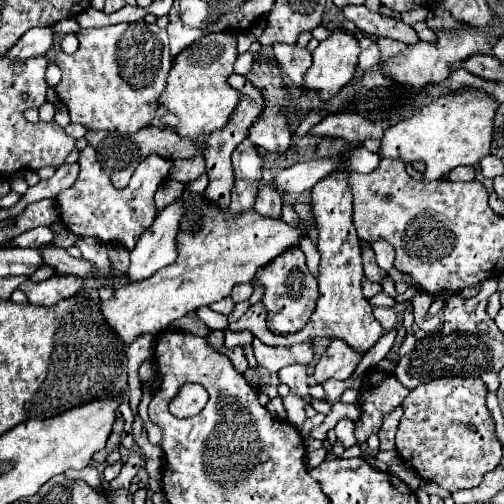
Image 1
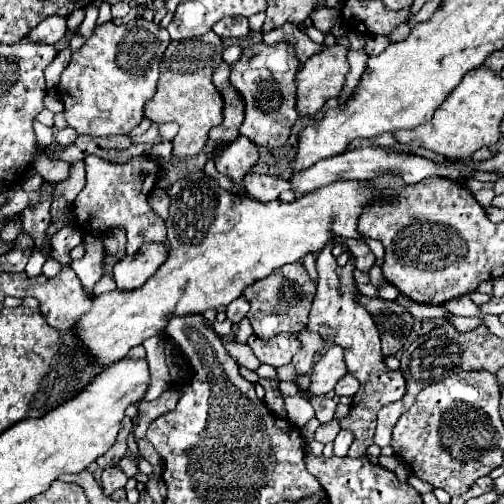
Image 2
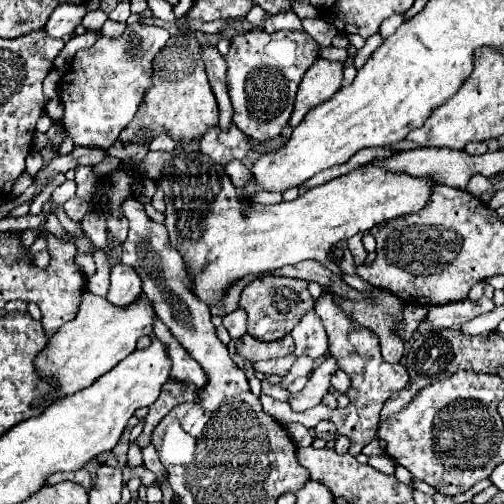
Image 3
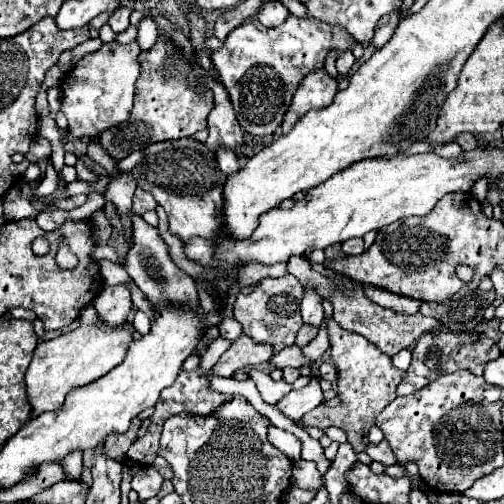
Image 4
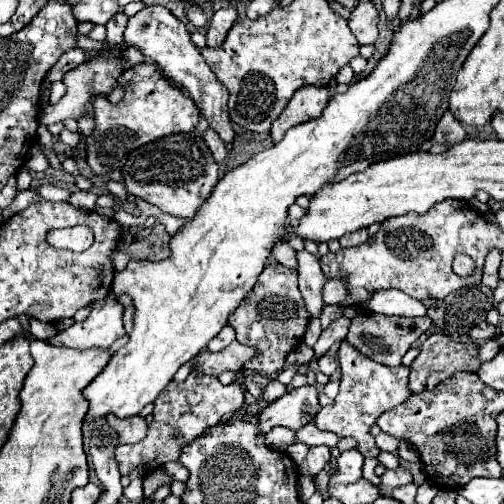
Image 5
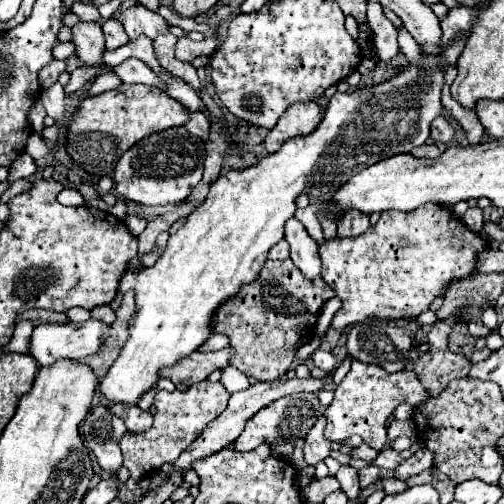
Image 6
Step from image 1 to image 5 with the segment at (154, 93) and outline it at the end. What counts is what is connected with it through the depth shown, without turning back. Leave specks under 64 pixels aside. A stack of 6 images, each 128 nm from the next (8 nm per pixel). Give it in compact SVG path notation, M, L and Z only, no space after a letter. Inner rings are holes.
M98 54L92 62L84 62L80 66L76 66L74 70L66 72L64 74L64 84L66 84L66 94L60 98L58 104L48 104L40 110L40 124L48 126L48 124L56 124L56 122L62 122L66 118L78 118L86 112L94 114L92 112L92 104L90 104L90 98L92 96L98 96L98 94L106 94L110 102L120 102L122 100L122 94L124 90L116 84L118 76L122 74L122 66L120 66L120 58L118 56L112 56L112 54Z

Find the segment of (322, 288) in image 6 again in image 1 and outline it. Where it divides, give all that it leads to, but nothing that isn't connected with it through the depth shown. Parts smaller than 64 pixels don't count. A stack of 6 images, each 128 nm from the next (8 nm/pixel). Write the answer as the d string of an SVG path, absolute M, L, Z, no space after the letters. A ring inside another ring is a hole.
M294 248L292 252L284 252L276 260L272 260L272 264L260 268L256 272L254 282L264 286L264 290L266 290L262 296L262 304L268 310L266 324L268 324L270 332L286 336L286 334L294 334L300 328L304 328L304 324L308 322L310 314L316 308L318 284L316 284L316 278L310 274L310 270L306 266L306 256L300 248Z

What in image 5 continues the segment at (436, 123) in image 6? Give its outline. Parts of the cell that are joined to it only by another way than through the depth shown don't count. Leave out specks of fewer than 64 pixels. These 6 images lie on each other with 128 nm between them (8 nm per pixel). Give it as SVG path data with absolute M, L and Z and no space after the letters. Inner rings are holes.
M446 112L446 114L440 118L440 122L438 122L438 126L436 126L436 132L434 132L434 136L432 136L432 140L436 140L438 144L446 144L446 146L458 144L458 142L462 142L464 138L466 138L464 126L462 126L454 116L450 116L450 112Z

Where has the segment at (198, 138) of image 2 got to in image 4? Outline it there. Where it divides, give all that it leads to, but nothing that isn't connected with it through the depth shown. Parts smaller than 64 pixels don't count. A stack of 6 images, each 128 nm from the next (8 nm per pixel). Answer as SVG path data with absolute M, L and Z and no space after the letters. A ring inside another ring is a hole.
M158 36L156 44L140 54L140 64L142 72L140 80L136 80L136 96L130 118L100 136L100 144L106 154L118 162L134 150L150 146L150 142L176 140L204 130L206 116L212 110L212 96L208 96L208 92L198 94L184 84L184 72L188 70L188 66L184 64L184 60L180 60L180 54L164 36Z

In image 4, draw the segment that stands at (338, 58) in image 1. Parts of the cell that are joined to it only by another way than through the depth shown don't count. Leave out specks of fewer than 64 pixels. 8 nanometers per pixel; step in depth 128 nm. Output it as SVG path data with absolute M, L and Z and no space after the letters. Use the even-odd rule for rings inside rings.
M316 70L310 72L310 76L306 76L300 84L300 88L294 94L294 100L282 120L282 134L288 134L292 130L292 126L310 110L318 110L318 108L326 108L332 104L332 98L338 92L338 82L334 78L328 76L328 72Z

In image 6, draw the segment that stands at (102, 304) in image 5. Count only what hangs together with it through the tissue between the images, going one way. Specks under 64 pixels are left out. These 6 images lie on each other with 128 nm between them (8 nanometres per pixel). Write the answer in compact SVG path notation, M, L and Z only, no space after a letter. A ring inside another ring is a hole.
M86 320L64 324L38 324L30 336L30 356L40 366L52 366L56 360L78 360L100 350L104 334L110 330L104 322Z

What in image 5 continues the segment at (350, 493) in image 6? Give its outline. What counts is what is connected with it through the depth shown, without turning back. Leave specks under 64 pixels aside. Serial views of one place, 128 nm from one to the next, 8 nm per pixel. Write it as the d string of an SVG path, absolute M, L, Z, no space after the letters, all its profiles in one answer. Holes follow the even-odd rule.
M346 450L338 458L338 466L330 484L352 484L362 478L362 464L364 456L358 450Z

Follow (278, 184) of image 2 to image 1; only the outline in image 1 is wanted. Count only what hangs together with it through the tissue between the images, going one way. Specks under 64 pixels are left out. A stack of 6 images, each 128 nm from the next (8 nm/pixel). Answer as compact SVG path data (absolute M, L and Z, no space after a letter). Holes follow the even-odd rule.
M270 182L262 184L262 188L260 188L258 196L256 196L254 210L262 212L262 214L268 214L268 216L278 216L280 208L282 208L282 196L280 196L280 192L276 188L272 188Z

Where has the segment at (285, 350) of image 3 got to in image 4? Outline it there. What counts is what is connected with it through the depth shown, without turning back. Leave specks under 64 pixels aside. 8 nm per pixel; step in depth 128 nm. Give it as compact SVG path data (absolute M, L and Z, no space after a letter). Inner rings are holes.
M303 324L301 329L297 333L295 344L300 347L306 346L310 341L312 341L317 336L318 332L319 328ZM240 336L232 342L232 346L224 352L224 356L216 362L212 372L216 376L230 378L236 370L246 366L258 366L262 362L268 362L272 358L272 346L268 344L256 344L248 336Z

